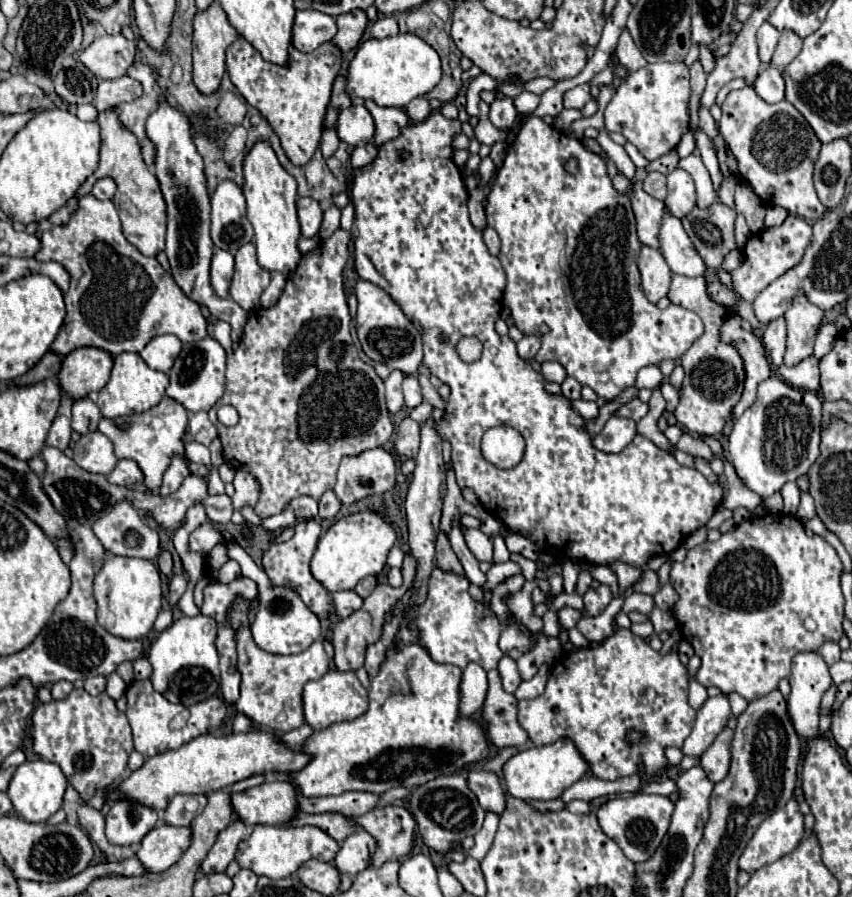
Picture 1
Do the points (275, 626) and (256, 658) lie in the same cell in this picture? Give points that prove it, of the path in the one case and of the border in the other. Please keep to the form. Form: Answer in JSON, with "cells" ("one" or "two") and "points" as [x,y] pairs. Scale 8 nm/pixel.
{"cells":"two","points":[[250,625],[257,647],[277,655],[301,653],[301,651],[310,647],[320,638]]}

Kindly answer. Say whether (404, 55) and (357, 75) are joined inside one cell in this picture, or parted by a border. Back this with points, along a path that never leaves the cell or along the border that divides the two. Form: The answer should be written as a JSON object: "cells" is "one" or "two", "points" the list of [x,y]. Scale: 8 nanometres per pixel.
{"cells":"one","points":[[402,56],[396,73]]}

